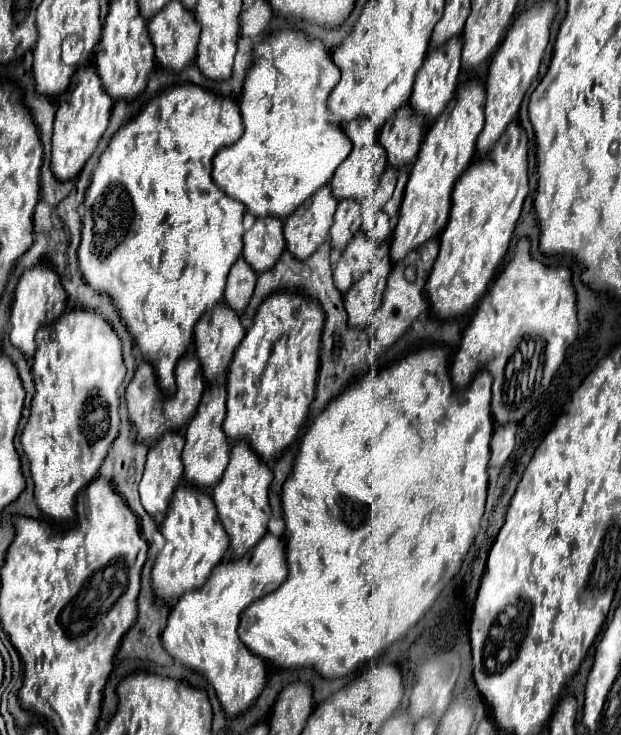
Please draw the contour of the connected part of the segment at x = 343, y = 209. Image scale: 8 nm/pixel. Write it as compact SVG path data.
M341 200L339 208L335 212L333 218L333 226L331 226L331 244L333 244L333 252L341 252L345 248L345 244L351 240L353 232L359 230L359 222L361 218L357 218L357 212L353 212L353 200Z

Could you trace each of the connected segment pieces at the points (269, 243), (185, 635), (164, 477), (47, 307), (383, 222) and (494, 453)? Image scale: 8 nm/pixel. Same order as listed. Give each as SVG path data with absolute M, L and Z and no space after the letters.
M257 218L253 228L245 232L243 236L243 258L251 264L251 268L259 274L275 266L279 256L285 250L285 238L283 238L283 222L277 218Z
M267 532L243 558L237 560L227 560L217 564L217 568L213 568L213 576L209 576L209 580L193 590L193 592L185 592L185 596L181 596L181 600L177 600L171 608L171 614L167 618L167 626L163 630L163 648L179 662L185 664L197 672L201 672L209 684L215 688L217 698L223 706L223 710L227 712L227 716L237 716L241 712L245 712L261 694L263 686L265 686L265 660L261 660L259 656L253 656L249 652L249 648L245 648L245 644L241 644L239 636L237 636L237 626L239 626L239 616L241 612L253 602L259 600L261 596L267 596L269 592L277 590L285 580L287 580L287 560L285 560L285 544L281 538L273 536L271 532Z
M167 432L147 452L139 494L141 494L143 508L151 516L165 514L169 500L173 496L173 490L177 488L183 476L181 450L183 450L183 434Z
M35 264L35 266L27 268L17 282L15 300L13 300L13 308L11 308L11 334L9 334L11 344L15 348L19 348L27 358L31 358L35 354L35 332L41 326L53 324L57 320L57 316L61 316L65 312L65 306L67 306L67 296L61 286L59 274L47 264Z
M379 210L377 216L375 216L375 226L373 226L373 230L367 232L367 234L369 234L371 240L375 240L375 244L381 244L381 242L387 238L389 230L391 230L391 226L389 226L389 216Z
M495 424L493 428L493 440L491 440L491 468L501 468L509 454L515 448L515 430L517 424Z

